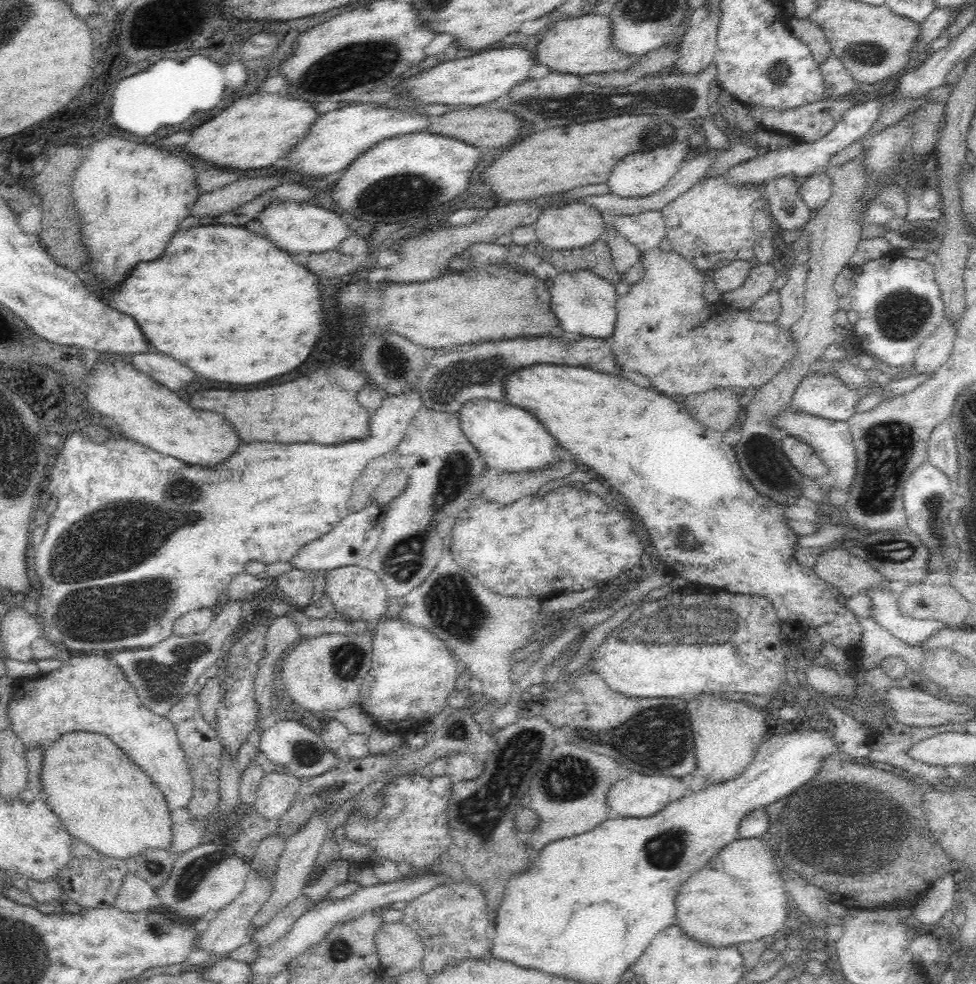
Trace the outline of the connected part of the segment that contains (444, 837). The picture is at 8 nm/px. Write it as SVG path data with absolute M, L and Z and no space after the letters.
M420 774L394 777L383 788L385 803L373 819L350 814L343 824L346 838L373 848L370 858L363 863L372 866L373 861L381 858L394 863L407 862L414 868L429 871L432 862L452 844L446 810L453 783L446 774L431 778Z

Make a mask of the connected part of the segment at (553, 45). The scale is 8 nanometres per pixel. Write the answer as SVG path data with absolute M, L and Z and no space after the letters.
M586 12L580 16L564 18L550 24L542 42L536 48L535 60L538 64L549 66L552 71L579 75L600 74L612 70L626 70L638 62L640 55L626 55L612 45L612 25L610 17Z

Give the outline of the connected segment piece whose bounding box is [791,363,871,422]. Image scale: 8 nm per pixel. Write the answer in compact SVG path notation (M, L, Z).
M815 363L811 370L800 380L792 394L791 408L804 414L813 414L830 421L848 421L855 413L857 402L871 390L849 388L835 372L819 374L815 372Z

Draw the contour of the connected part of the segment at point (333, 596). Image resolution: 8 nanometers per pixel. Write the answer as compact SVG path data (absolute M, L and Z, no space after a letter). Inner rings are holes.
M356 565L341 566L325 574L325 593L332 600L334 608L340 617L347 620L363 620L370 625L387 618L389 594L380 577L367 567Z

